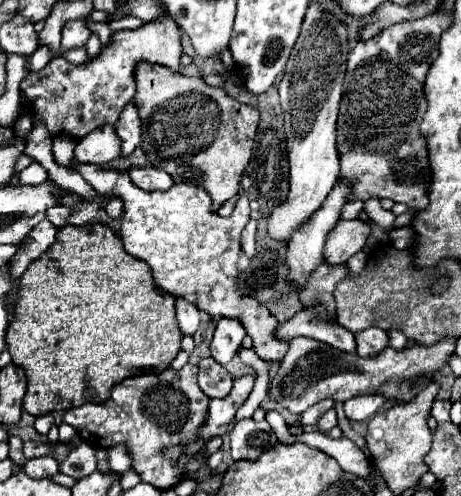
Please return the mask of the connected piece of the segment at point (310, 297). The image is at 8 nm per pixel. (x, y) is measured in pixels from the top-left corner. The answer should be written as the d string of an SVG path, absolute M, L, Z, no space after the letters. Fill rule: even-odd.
M322 262L312 276L308 278L304 290L300 292L300 302L304 306L312 306L312 304L324 304L328 308L328 312L334 316L334 288L340 280L344 280L348 274L346 266L330 266L326 262Z

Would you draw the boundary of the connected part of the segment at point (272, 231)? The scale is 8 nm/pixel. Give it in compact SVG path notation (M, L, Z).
M312 4L306 12L296 48L290 54L284 76L278 84L278 94L284 110L284 128L286 128L286 144L288 144L288 166L290 166L290 190L282 204L278 204L268 216L268 236L278 242L288 242L292 232L298 230L326 200L332 192L334 184L340 178L338 150L336 150L336 118L338 104L342 98L342 80L346 72L346 56L348 56L348 28L338 22L330 14L322 14L316 4Z

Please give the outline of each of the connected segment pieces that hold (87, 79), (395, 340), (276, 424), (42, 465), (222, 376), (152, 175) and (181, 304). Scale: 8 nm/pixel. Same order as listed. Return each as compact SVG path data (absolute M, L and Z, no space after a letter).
M166 16L162 20L142 24L138 30L116 32L112 44L102 48L98 58L80 66L66 62L62 56L54 58L46 68L24 78L22 92L30 102L32 120L46 122L52 136L82 138L98 126L116 124L122 108L130 104L136 94L134 68L138 62L148 60L152 64L162 64L172 72L178 72L180 56L182 30L172 16Z
M389 330L387 331L389 336L389 345L396 350L402 350L407 346L407 338L403 332L399 330Z
M268 410L268 412L266 412L266 420L272 424L272 428L274 428L274 432L276 432L276 436L278 436L280 442L286 444L286 440L288 440L288 444L292 444L292 442L298 440L298 436L290 434L290 430L288 430L284 418L282 418L276 410Z
M50 456L34 458L34 460L26 462L24 472L28 476L32 476L32 478L48 478L48 476L58 474L58 462L54 458L50 458Z
M204 358L198 366L198 382L208 398L224 398L226 394L230 394L234 378L224 366L220 366L214 358Z
M144 166L144 168L130 168L130 180L134 182L134 186L138 186L140 190L168 190L174 182L168 176L168 172L158 170L154 166Z
M176 298L176 318L178 318L178 326L180 326L182 334L194 336L194 332L200 326L198 308L194 304L186 302L184 298Z

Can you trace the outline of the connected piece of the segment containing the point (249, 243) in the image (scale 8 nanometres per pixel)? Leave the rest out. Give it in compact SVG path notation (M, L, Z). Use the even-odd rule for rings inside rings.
M250 220L242 232L242 252L250 258L256 254L256 220Z

